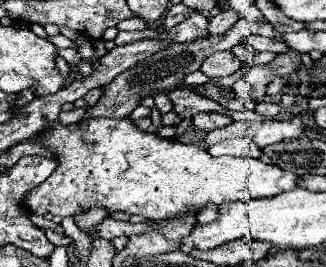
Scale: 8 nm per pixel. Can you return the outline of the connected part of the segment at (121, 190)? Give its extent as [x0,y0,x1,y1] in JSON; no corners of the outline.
[25,118,299,220]

